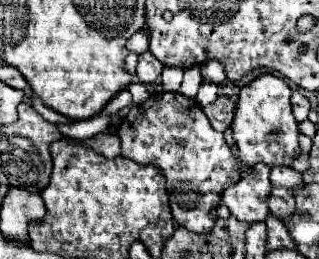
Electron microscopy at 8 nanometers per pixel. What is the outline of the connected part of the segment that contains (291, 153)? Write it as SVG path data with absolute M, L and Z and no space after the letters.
M262 74L250 84L242 86L232 120L232 132L238 144L238 154L248 166L254 166L256 162L264 162L268 166L290 166L292 158L300 154L298 122L292 114L290 92L292 90L288 88L288 84L274 74Z

